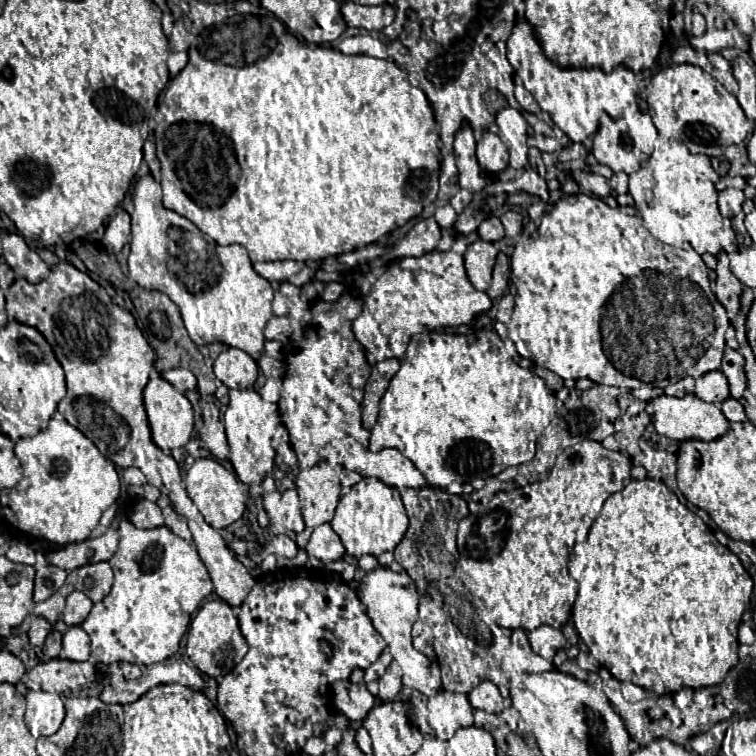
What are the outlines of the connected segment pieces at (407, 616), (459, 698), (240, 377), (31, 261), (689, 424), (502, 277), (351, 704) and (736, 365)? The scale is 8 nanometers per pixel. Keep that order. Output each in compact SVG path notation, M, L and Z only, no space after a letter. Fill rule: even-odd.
M376 567L358 581L356 595L364 603L364 609L370 615L374 629L384 637L390 655L394 659L414 655L416 651L412 649L410 629L418 619L418 595L410 575L406 571L392 571L390 567Z
M440 689L428 699L426 721L438 739L448 741L456 729L472 725L472 707L468 705L466 695Z
M224 349L214 361L214 375L222 385L230 389L248 389L252 387L258 371L256 361L240 349Z
M8 233L2 237L4 247L4 259L12 267L18 279L24 279L28 283L38 283L46 277L48 267L40 259L38 253L28 247L25 239L16 233Z
M692 393L682 397L682 399L660 395L652 401L648 401L646 409L652 415L652 423L658 431L658 435L664 435L664 437L674 439L674 441L696 441L696 439L698 441L712 441L712 439L718 439L720 435L724 435L730 427L730 423L722 415L722 409L720 409L718 403L700 401Z
M498 253L498 259L496 259L496 267L494 267L494 273L492 273L492 285L488 289L488 295L492 299L498 299L508 283L508 277L510 277L510 259L504 255L504 253Z
M364 683L350 685L344 695L338 695L334 699L336 711L342 713L350 721L362 721L366 713L374 707L374 697L366 691Z
M724 349L724 357L720 369L716 370L726 375L730 383L730 395L736 399L744 399L746 395L746 375L744 375L744 357L740 351Z

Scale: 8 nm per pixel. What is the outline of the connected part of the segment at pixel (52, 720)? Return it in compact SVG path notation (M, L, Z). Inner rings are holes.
M46 691L26 693L26 713L24 723L34 739L42 735L54 735L64 719L64 697Z

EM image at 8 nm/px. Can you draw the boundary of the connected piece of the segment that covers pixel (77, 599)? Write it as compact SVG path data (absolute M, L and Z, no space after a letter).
M72 591L68 597L66 597L66 607L64 607L64 623L68 627L72 625L80 625L84 621L84 617L88 615L90 611L90 601L80 593L80 591Z

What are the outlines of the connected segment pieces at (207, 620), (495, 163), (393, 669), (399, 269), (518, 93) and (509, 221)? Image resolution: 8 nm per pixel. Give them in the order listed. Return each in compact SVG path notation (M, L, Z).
M206 601L200 611L196 613L196 617L192 619L188 637L186 637L186 655L190 659L190 663L204 675L208 677L222 677L226 675L236 663L240 663L246 655L248 647L246 647L246 639L240 633L238 627L238 619L234 615L234 609L224 603L224 601Z
M490 129L482 131L482 137L476 143L476 159L480 167L488 173L500 173L508 167L506 145L494 131Z
M392 663L386 673L378 679L378 699L382 701L394 701L402 689L402 671L396 663Z
M432 251L422 257L406 257L382 271L382 275L376 277L372 291L364 297L364 313L352 321L352 333L354 339L360 343L360 347L366 351L366 359L370 363L378 363L384 359L402 359L406 345L412 335L418 335L422 331L432 331L438 327L460 327L469 325L474 318L492 307L492 300L484 291L476 291L464 271L464 259L448 251Z
M516 77L516 89L514 89L514 97L516 97L516 101L518 101L518 105L522 107L522 109L526 109L526 111L530 111L530 113L534 113L534 115L538 115L540 113L540 107L536 105L536 101L534 101L534 97L522 87L522 81Z
M508 211L508 213L504 213L500 219L502 219L504 231L506 231L508 237L516 237L516 235L520 233L520 229L522 229L522 215L520 215L520 213Z

